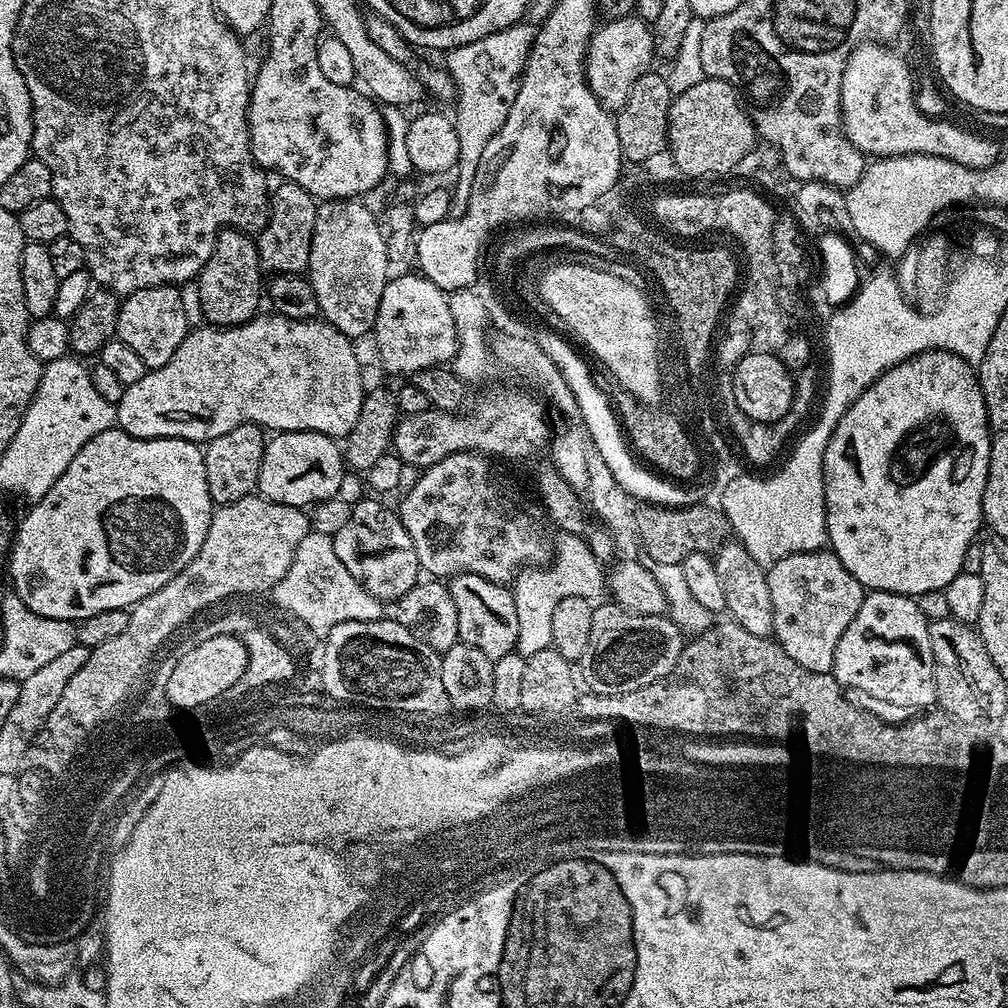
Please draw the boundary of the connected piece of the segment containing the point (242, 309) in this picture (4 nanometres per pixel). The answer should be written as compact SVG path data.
M225 228L216 235L216 245L206 262L206 266L200 271L198 277L198 291L202 302L202 314L209 325L218 328L233 328L253 319L261 311L262 304L262 269L260 256L256 253L255 239L249 233L240 231L239 228Z

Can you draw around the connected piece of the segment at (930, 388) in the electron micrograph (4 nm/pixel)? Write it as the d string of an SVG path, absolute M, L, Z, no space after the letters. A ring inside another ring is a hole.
M933 350L931 352L920 352L917 356L912 356L909 360L904 360L901 364L896 364L893 368L887 368L886 371L853 402L846 410L846 414L842 414L842 418L838 422L836 429L833 430L832 437L824 451L824 523L828 526L828 544L830 545L831 551L835 552L838 559L842 562L842 566L846 566L846 570L850 570L850 574L854 574L854 578L858 578L858 582L864 585L865 589L878 592L897 592L899 596L915 598L926 594L930 590L943 590L947 584L954 582L956 575L963 569L966 550L977 539L976 531L982 528L982 517L984 515L984 511L982 510L982 494L986 486L986 478L988 477L991 445L992 433L988 431L988 411L986 410L986 402L984 401L984 395L980 389L977 369L973 367L973 365L966 363L962 357L953 352Z

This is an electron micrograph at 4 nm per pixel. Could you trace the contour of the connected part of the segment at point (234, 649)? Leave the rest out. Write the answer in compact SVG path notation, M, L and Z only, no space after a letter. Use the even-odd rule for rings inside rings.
M218 635L206 639L179 658L166 682L165 694L173 709L200 708L208 706L212 700L221 698L224 692L231 693L242 678L248 664L247 648L239 635Z

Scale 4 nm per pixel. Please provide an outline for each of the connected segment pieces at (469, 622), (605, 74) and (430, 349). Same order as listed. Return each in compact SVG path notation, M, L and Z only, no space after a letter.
M463 572L447 581L450 598L458 610L458 634L463 643L474 646L495 662L516 651L518 642L518 612L514 610L511 587L495 584L478 574Z
M633 14L603 23L588 44L584 66L587 84L601 106L611 112L619 111L629 96L630 86L651 69L655 56L651 27L640 17Z
M422 274L415 275L393 275L389 279L378 302L374 327L376 348L380 351L385 370L404 376L400 378L411 377L427 368L447 365L456 352L457 341L448 296L443 288L434 286L434 282Z

